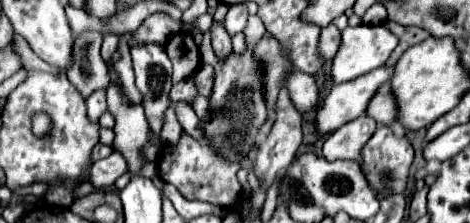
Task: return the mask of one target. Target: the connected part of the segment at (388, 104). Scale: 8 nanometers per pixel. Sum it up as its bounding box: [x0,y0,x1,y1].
[367,83,399,127]

